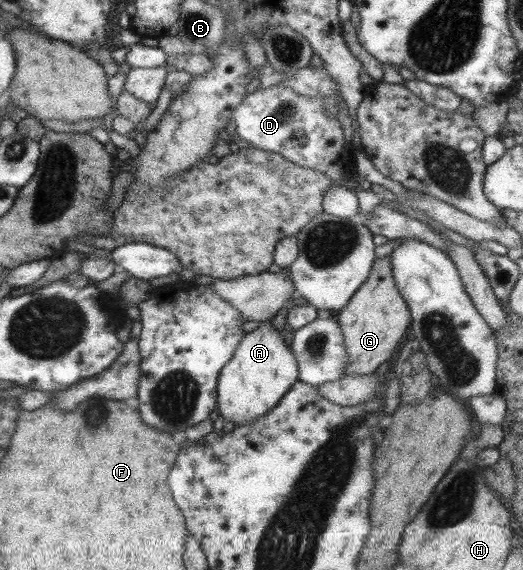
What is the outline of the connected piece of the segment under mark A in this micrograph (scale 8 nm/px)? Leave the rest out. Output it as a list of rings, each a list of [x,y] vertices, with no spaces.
[[[260,322],[238,342],[217,378],[216,407],[224,422],[242,425],[272,409],[297,380],[296,358],[271,322]]]

